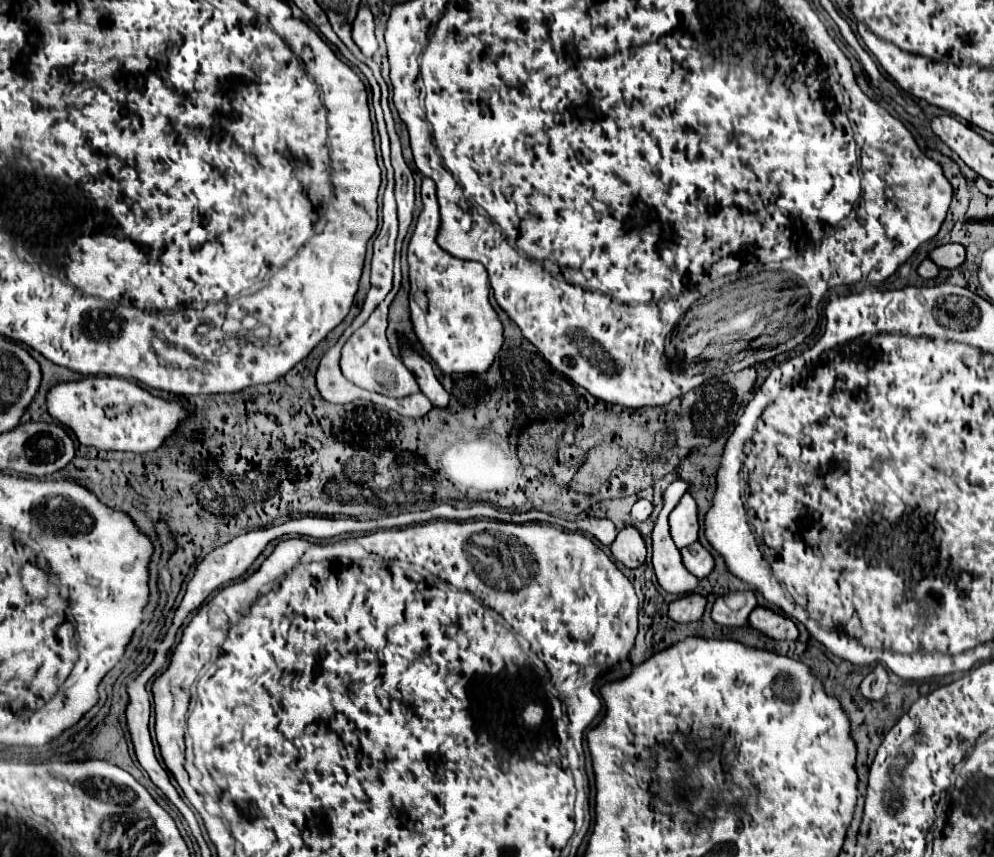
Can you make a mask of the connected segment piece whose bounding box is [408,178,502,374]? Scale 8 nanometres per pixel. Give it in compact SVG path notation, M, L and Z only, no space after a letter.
M422 178L422 202L424 208L408 244L410 310L414 332L442 374L482 374L502 348L502 324L488 300L490 286L486 268L480 262L454 258L436 244L440 214L436 184L430 178Z

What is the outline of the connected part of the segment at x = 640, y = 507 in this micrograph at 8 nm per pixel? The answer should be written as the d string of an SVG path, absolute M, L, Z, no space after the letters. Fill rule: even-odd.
M642 498L642 500L638 500L638 502L632 506L632 520L644 522L644 520L650 518L652 510L654 510L654 504L652 504L650 500L644 500L644 498Z

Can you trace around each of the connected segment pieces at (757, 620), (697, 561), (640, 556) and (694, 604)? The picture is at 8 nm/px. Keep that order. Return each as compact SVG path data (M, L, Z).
M756 606L750 614L748 624L768 634L774 640L796 640L798 638L796 624L788 616L782 616L766 606Z
M694 542L694 544L686 546L686 548L682 548L680 552L682 552L684 566L692 574L696 574L698 578L706 578L714 570L716 560L714 560L714 556L700 542Z
M624 526L610 546L612 556L626 568L638 568L646 560L646 544L634 526Z
M690 592L690 594L684 594L684 596L680 596L680 598L670 602L668 616L674 622L690 624L690 622L696 622L696 620L702 618L704 608L706 608L706 596Z

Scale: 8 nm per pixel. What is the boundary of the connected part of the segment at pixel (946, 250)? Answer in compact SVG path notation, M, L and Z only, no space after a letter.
M944 244L930 252L930 258L940 268L958 268L966 260L966 248L962 244Z

